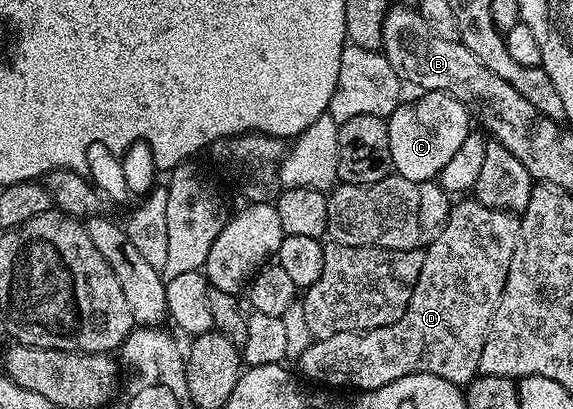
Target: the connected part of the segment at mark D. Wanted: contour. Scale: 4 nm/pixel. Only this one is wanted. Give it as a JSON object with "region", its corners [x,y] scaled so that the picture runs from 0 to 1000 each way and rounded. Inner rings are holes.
{"region":[[[825,482],[806,487],[812,487],[806,496],[792,494],[785,504],[773,545],[777,557],[757,579],[750,604],[740,606],[738,658],[731,667],[731,687],[724,687],[724,707],[703,775],[661,804],[593,809],[585,814],[585,824],[546,829],[539,848],[515,878],[517,905],[541,939],[560,941],[553,936],[567,934],[581,946],[618,946],[618,958],[628,961],[682,941],[682,932],[696,932],[696,922],[712,917],[764,917],[789,936],[815,941],[834,914],[843,834],[892,658],[892,628],[906,589],[909,540],[894,516],[846,506]],[[839,565],[869,565],[874,577],[867,584],[867,604],[852,594]]]}

